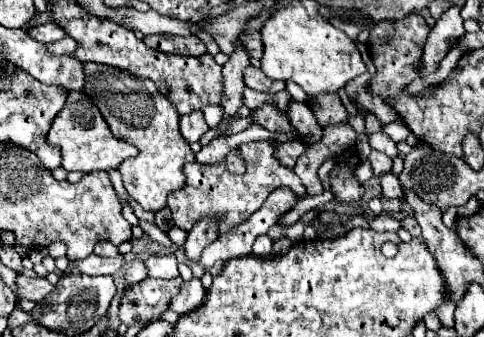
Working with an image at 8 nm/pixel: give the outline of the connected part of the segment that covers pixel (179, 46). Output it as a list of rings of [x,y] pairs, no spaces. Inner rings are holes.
[[[152,35],[152,37],[144,37],[144,43],[150,49],[162,51],[162,53],[176,53],[176,55],[204,55],[206,53],[206,45],[190,35],[190,37],[164,37],[164,35]]]

